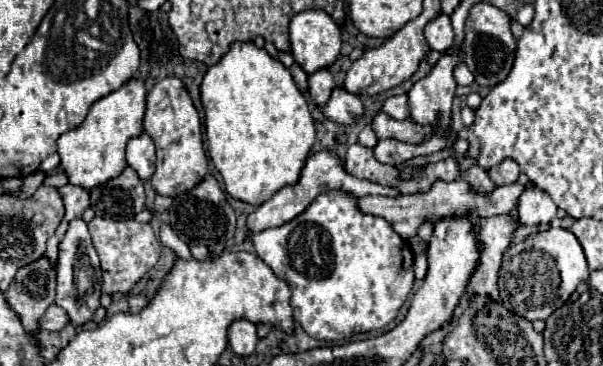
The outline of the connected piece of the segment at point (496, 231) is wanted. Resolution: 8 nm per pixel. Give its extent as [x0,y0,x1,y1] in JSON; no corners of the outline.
[422,214,518,348]

